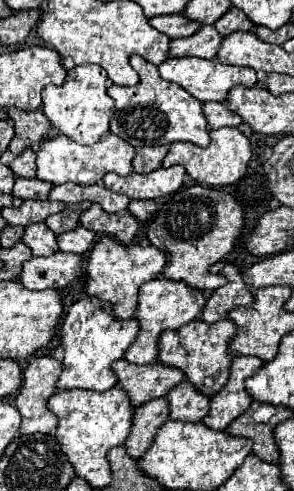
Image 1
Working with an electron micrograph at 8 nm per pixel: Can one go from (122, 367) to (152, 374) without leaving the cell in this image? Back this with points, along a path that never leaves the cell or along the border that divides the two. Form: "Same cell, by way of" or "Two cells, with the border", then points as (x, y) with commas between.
Same cell, by way of (136, 370)

